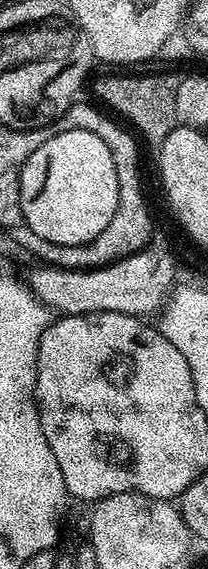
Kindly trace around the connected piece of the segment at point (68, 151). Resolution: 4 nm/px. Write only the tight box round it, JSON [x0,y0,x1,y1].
[20,129,118,245]

